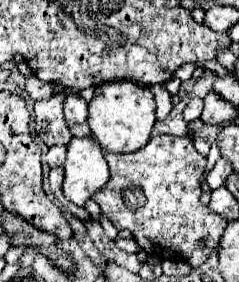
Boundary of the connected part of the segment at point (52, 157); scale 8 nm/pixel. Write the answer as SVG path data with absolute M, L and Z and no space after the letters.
M64 145L50 147L48 153L46 153L46 161L48 161L50 167L62 167L64 159L66 159L66 147Z

